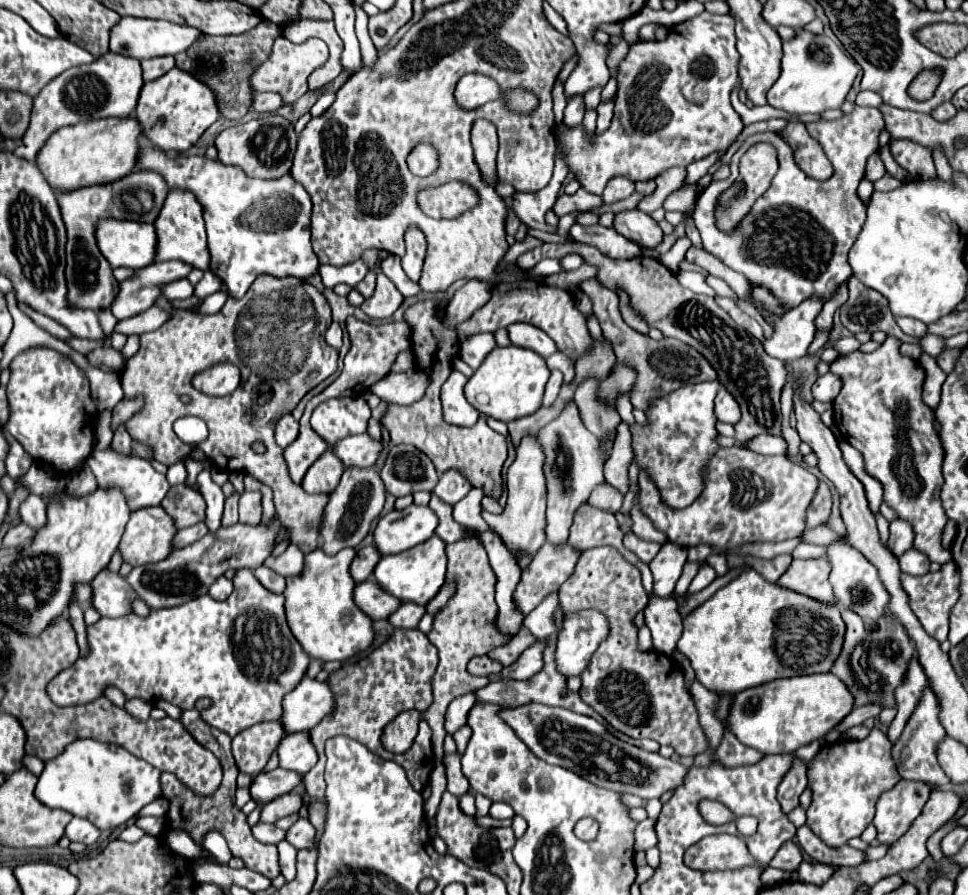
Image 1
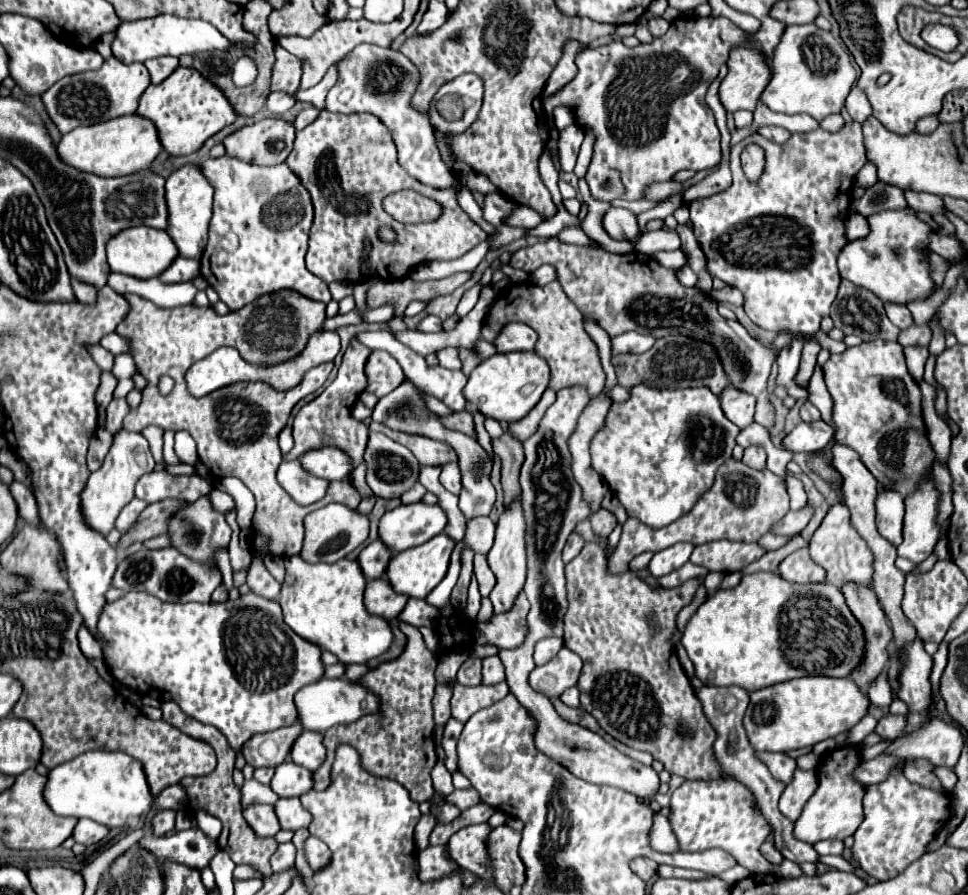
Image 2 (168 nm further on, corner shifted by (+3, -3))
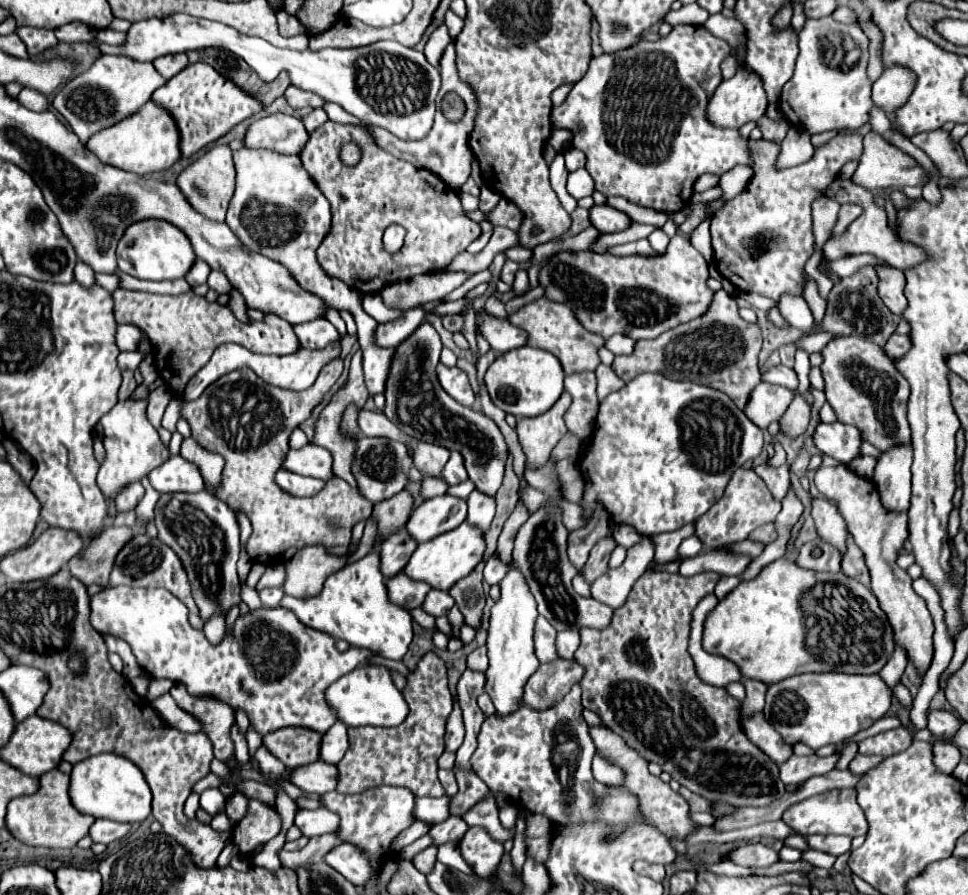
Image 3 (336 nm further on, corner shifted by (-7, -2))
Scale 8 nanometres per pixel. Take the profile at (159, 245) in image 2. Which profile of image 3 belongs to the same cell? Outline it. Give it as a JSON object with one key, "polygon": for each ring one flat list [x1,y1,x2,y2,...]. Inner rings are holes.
{"polygon":[[143,219,139,223,131,223,117,245,119,269,137,279,149,279,149,281,185,279,195,259,197,257,193,253,187,235,163,219]]}

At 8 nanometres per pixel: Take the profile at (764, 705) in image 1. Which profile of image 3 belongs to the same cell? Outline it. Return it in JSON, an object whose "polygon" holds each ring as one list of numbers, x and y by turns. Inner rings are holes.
{"polygon":[[805,673,793,675,773,683,767,691,765,717,779,729,781,737,793,745,797,741,819,749,823,745,837,745,847,737,871,727,881,719,891,705,893,691,879,675,845,675,845,673],[801,703,805,715,801,719]]}

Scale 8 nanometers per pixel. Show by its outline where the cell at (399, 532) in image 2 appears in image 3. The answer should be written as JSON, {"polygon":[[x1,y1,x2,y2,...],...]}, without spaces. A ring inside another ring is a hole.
{"polygon":[[441,495,431,497,423,501,407,521,407,531,417,543,429,541,441,533,447,533,461,525,467,517,467,501,453,497,453,495]]}

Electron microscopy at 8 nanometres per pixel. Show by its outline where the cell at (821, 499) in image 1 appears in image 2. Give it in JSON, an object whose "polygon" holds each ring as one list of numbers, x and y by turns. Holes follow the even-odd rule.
{"polygon":[[807,504,801,510,789,510,787,516,773,528,775,534,783,534,783,536,793,536,799,534,801,530,805,530,805,526,809,524,809,520,813,518,813,506]]}

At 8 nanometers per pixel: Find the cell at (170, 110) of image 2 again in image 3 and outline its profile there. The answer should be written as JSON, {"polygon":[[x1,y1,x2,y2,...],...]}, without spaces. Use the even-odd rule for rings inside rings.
{"polygon":[[191,63,181,73,171,77,163,87,153,93,153,101,165,107,177,121,181,133,181,153,183,157,195,155,199,149,219,139,227,131,231,131,243,119,263,111,263,103,235,87,233,81,221,77,207,63]]}

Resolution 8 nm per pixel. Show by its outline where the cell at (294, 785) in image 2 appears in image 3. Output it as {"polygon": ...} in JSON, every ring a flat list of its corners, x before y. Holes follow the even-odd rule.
{"polygon":[[321,759,315,763,309,763,309,765,297,767,291,773,291,783,301,787,307,793,323,795,323,793,335,791,337,781,339,781,337,767,331,763,325,763]]}

